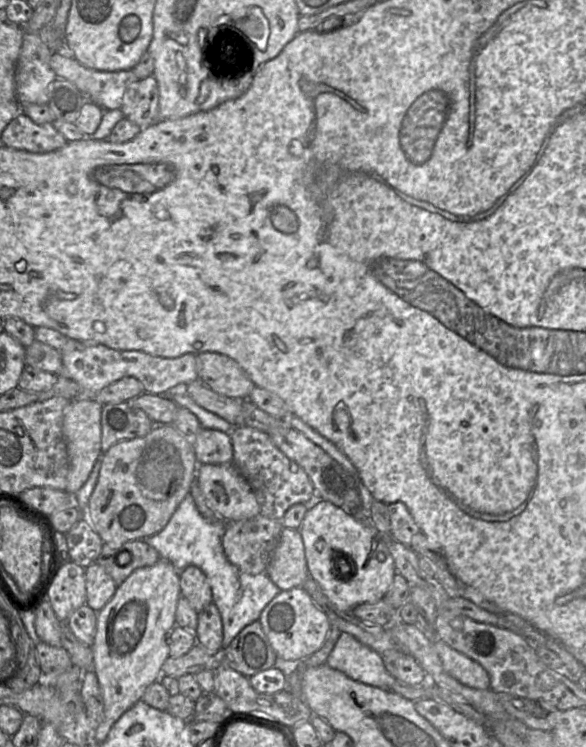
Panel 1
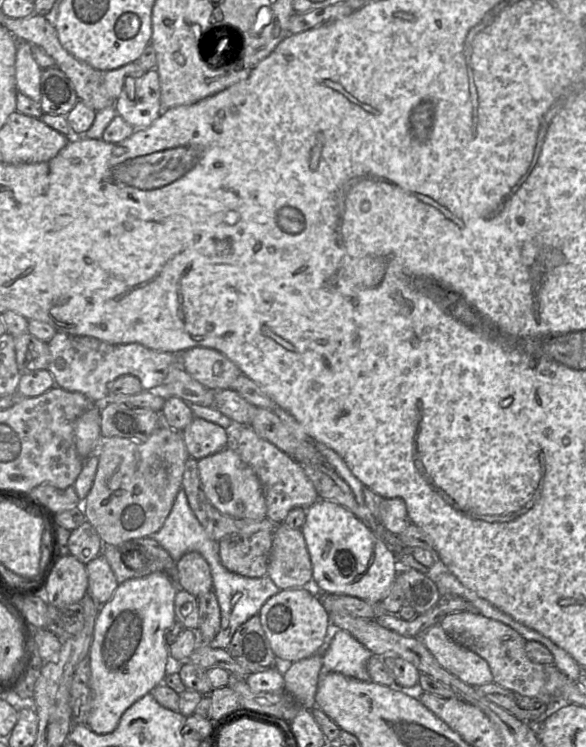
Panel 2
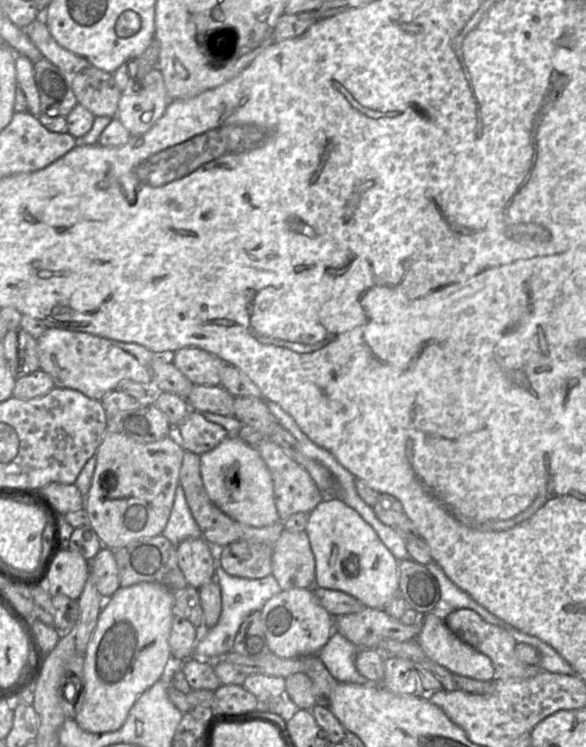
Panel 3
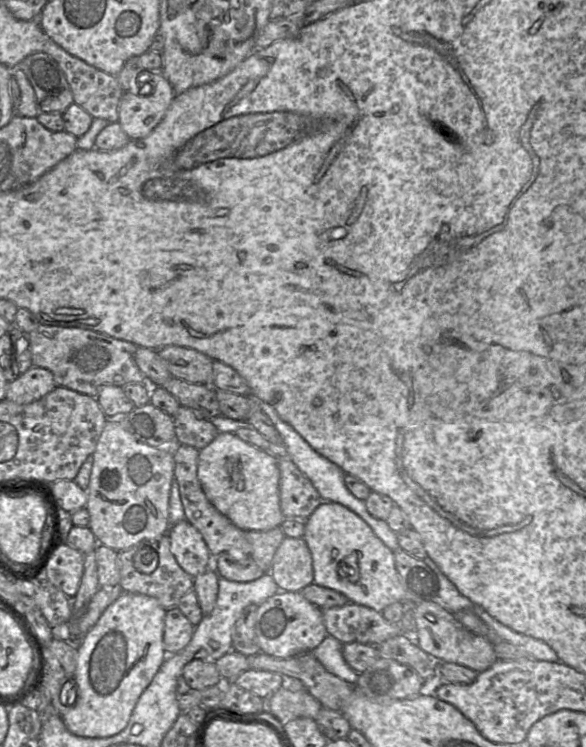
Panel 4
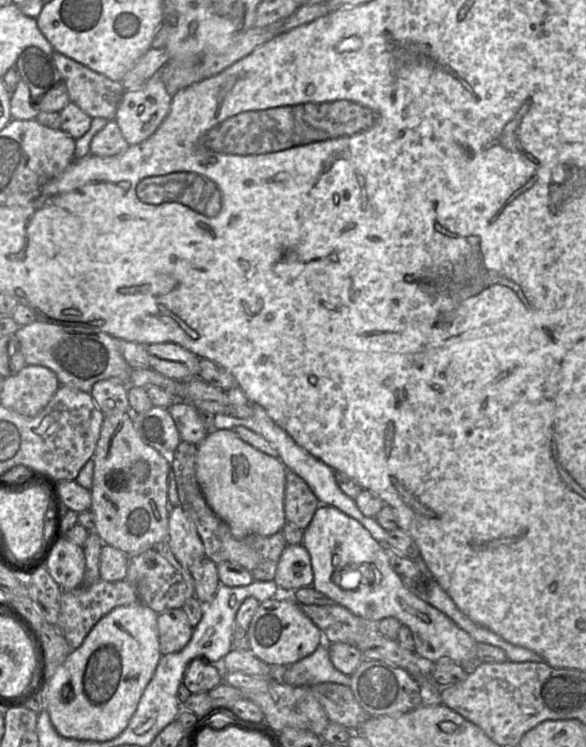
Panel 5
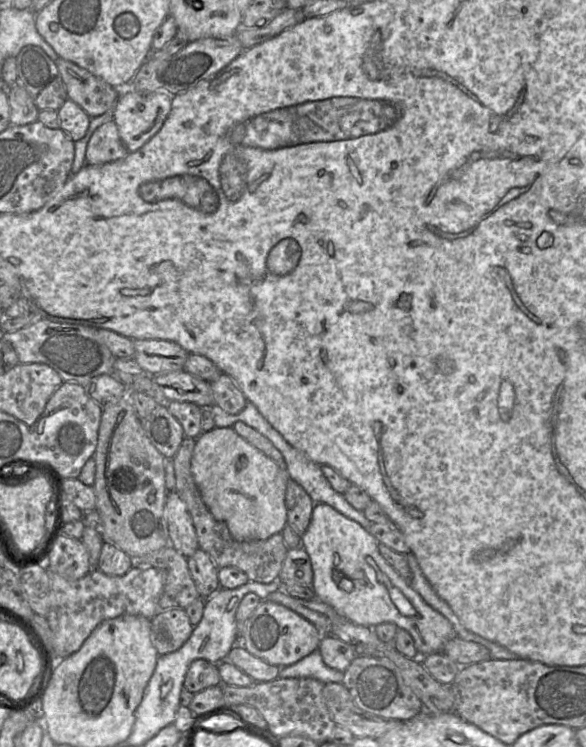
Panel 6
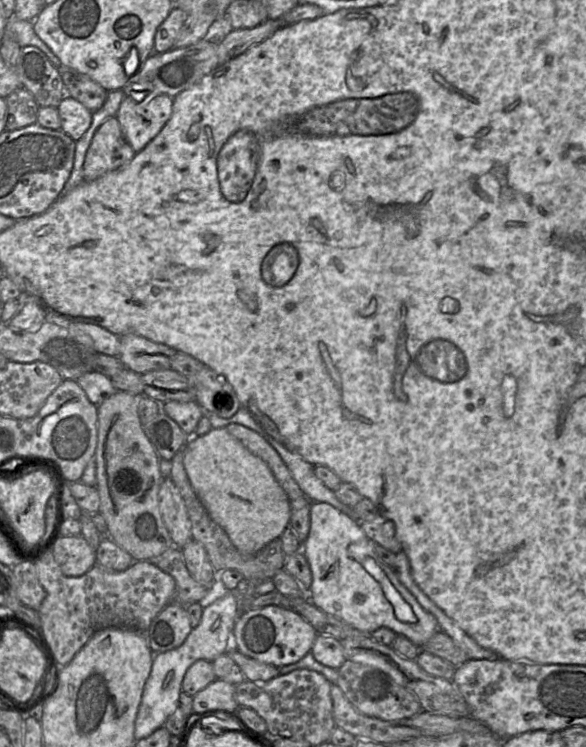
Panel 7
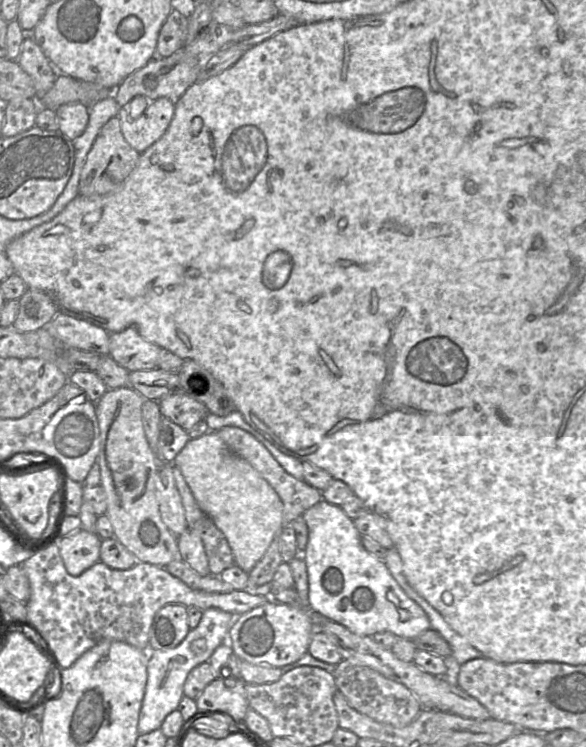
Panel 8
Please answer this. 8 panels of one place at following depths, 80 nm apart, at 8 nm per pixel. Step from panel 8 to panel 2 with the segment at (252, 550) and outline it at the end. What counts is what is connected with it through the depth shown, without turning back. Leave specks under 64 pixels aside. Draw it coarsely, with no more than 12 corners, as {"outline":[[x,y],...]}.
{"outline":[[233,448],[197,462],[222,514],[260,521],[267,507],[254,471]]}

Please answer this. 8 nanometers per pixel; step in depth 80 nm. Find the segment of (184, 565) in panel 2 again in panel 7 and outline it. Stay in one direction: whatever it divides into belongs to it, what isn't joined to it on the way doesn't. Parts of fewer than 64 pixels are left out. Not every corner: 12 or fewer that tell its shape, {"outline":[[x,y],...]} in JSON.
{"outline":[[170,477],[159,509],[175,547],[191,541],[191,521]]}

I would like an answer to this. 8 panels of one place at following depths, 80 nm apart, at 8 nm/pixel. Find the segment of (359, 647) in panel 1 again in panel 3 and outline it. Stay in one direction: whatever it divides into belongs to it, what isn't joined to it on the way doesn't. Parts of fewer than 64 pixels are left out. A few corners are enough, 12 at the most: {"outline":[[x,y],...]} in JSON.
{"outline":[[334,628],[318,656],[339,683],[367,684],[356,645]]}

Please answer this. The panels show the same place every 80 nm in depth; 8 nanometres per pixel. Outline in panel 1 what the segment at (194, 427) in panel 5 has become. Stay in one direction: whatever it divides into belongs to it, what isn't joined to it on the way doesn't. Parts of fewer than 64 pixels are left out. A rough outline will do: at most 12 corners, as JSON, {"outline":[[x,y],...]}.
{"outline":[[202,427],[191,440],[199,465],[233,462],[228,433]]}

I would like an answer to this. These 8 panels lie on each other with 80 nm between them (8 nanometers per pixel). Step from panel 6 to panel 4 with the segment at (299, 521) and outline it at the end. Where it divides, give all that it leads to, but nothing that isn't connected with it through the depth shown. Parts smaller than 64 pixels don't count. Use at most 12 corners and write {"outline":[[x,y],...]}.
{"outline":[[278,456],[281,510],[307,521],[323,503],[310,479]]}

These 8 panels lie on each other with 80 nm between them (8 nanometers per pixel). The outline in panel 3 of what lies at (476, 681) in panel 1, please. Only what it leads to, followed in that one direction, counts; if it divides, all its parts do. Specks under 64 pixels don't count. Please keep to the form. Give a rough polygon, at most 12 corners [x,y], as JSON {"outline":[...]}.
{"outline":[[434,612],[417,641],[454,675],[495,677],[490,658],[461,640]]}

